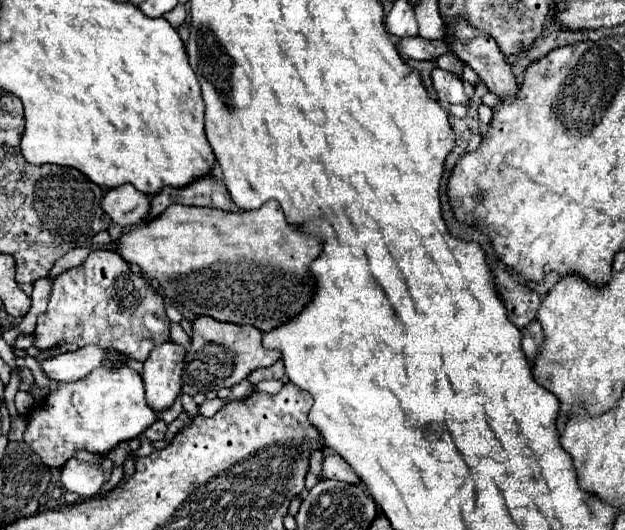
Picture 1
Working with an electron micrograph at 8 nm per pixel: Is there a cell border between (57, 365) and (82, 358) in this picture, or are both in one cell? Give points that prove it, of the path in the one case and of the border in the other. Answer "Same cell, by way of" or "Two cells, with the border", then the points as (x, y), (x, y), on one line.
Same cell, by way of (69, 365)

